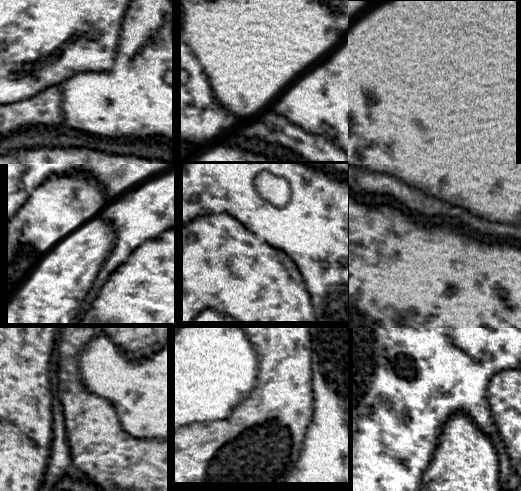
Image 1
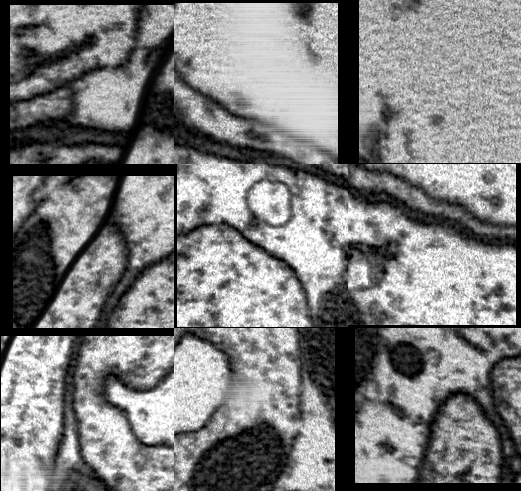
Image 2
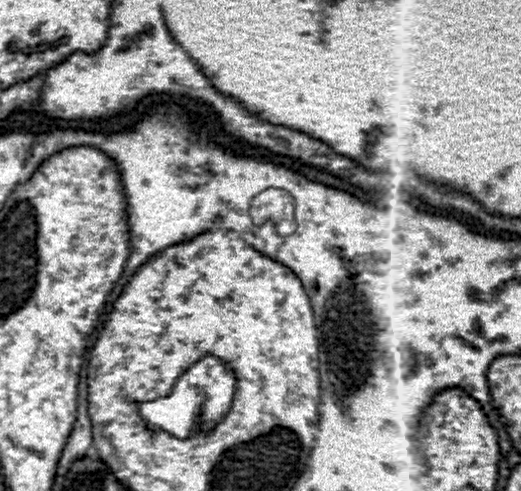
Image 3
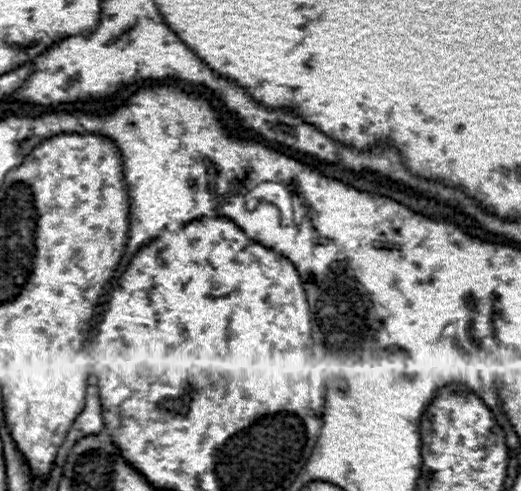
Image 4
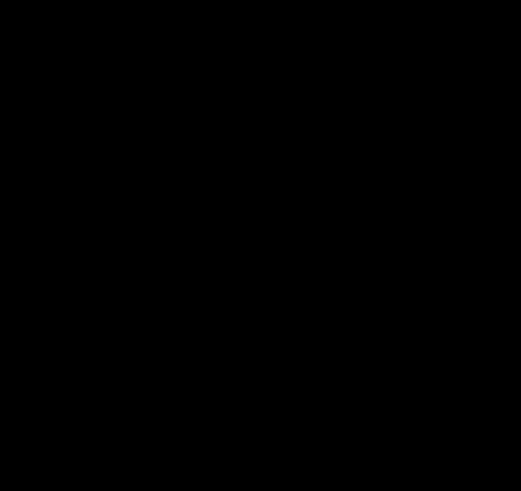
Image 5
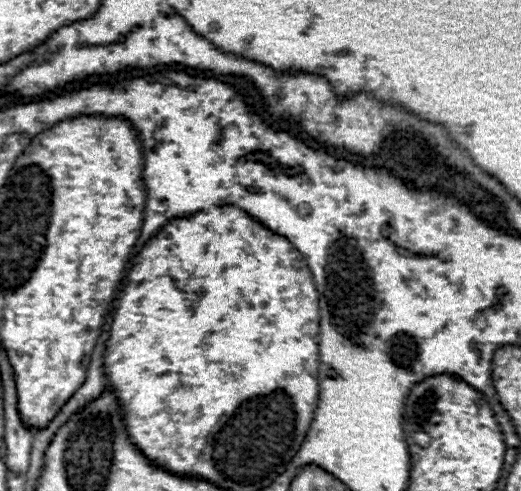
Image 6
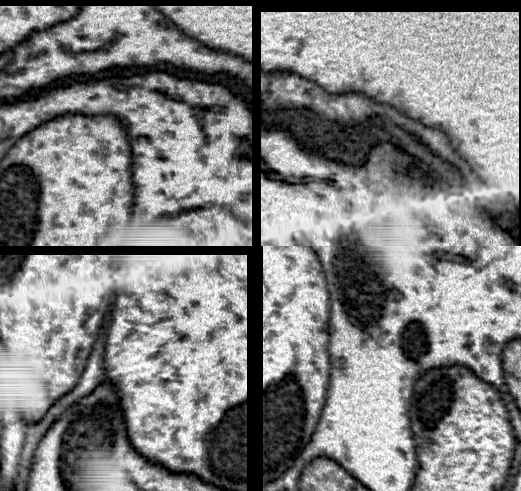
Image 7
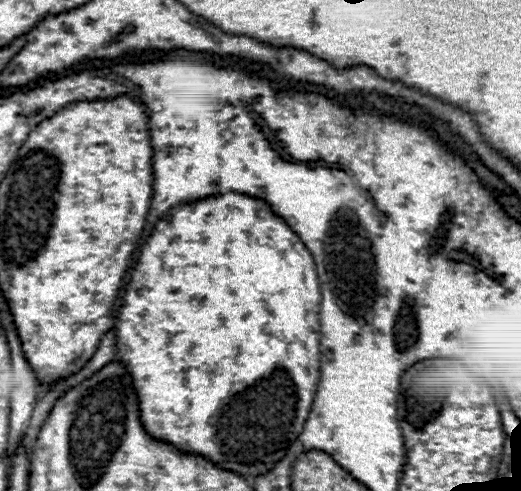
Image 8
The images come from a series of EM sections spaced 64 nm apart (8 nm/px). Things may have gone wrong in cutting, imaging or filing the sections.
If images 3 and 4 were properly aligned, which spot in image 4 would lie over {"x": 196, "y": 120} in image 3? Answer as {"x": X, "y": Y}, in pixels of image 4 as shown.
{"x": 190, "y": 113}

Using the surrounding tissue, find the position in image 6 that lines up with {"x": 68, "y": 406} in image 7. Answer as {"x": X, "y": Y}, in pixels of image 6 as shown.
{"x": 74, "y": 398}

